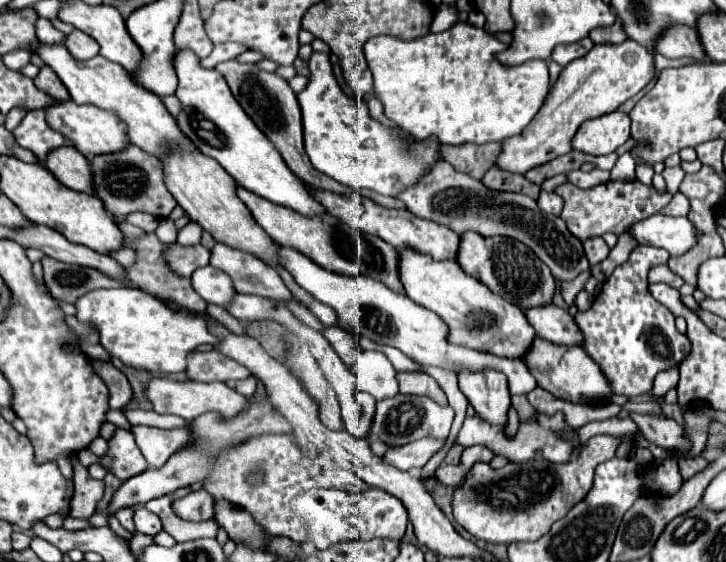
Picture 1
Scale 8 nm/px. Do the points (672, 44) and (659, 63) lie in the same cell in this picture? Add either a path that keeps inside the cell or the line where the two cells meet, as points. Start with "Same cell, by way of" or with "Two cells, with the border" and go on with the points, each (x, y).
Two cells, with the border (655, 53), (661, 54), (662, 56), (665, 56), (666, 58), (672, 60), (691, 58), (695, 61)

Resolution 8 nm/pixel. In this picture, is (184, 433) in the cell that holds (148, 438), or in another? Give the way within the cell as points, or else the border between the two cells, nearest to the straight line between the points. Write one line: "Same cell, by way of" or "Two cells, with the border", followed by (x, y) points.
Same cell, by way of (166, 441)

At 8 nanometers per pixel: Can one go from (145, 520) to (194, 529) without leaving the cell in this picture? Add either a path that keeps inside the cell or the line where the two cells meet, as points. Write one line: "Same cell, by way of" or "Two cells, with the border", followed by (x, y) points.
Two cells, with the border (144, 505), (147, 509), (150, 509), (152, 512), (154, 512), (154, 514), (157, 514), (160, 517), (160, 520), (163, 524), (163, 529)

